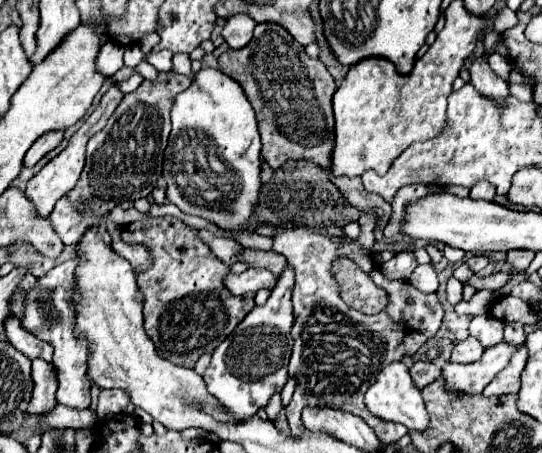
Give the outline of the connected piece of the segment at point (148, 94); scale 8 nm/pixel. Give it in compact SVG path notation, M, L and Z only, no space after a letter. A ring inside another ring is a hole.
M159 72L157 80L143 80L135 92L131 92L123 98L123 102L117 106L117 112L113 112L113 116L109 118L107 126L89 140L87 162L85 162L85 168L81 172L77 186L69 194L65 194L55 204L53 212L49 214L49 220L53 222L53 228L59 234L59 238L63 240L63 244L75 244L77 240L81 240L81 232L85 232L85 228L89 228L89 224L93 224L93 220L101 220L103 216L107 216L115 206L129 208L137 198L149 196L153 192L153 188L157 186L157 180L161 176L163 152L167 148L167 138L171 132L169 112L171 112L175 96L181 94L185 88L189 88L189 84L191 84L191 80L177 72Z

